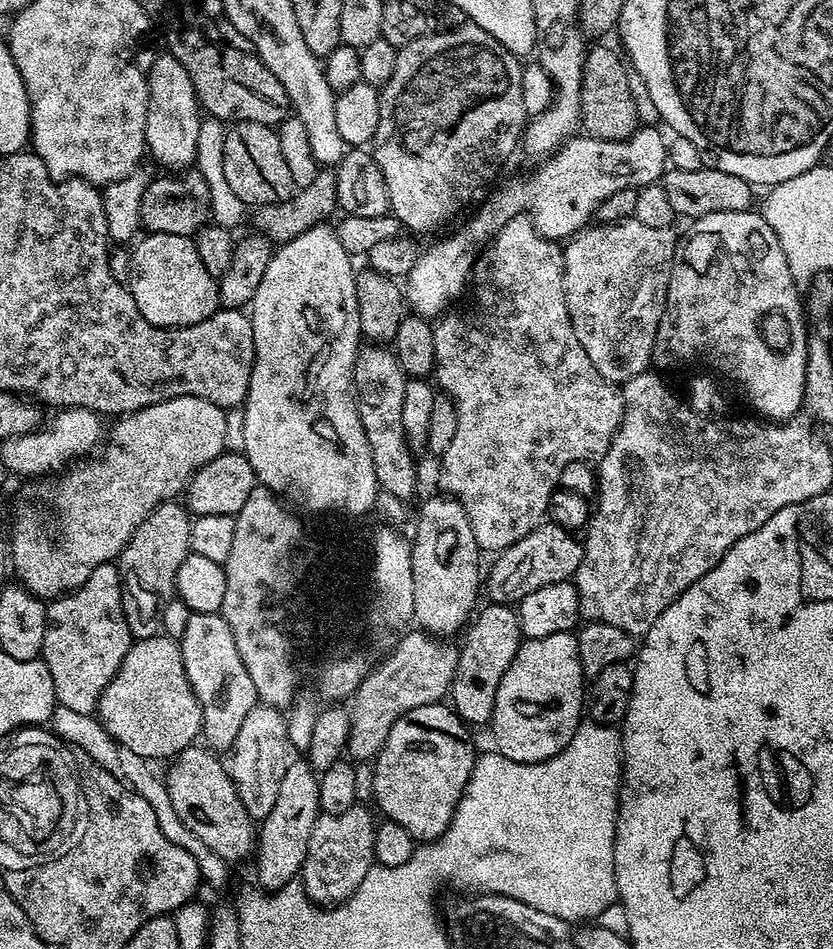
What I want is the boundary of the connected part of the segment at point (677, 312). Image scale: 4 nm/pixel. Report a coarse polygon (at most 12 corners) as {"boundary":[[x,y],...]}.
{"boundary":[[756,210],[695,217],[652,364],[804,403],[810,328]]}

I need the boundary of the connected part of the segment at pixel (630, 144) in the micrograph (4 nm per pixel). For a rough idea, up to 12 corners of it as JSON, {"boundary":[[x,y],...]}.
{"boundary":[[660,128],[625,140],[577,134],[498,189],[406,277],[415,315],[439,317],[470,264],[529,212],[564,242],[623,188],[657,183]]}

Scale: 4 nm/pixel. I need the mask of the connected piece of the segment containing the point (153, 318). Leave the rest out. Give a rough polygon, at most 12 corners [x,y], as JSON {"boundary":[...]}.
{"boundary":[[137,239],[126,281],[142,318],[213,316],[220,286],[195,239]]}

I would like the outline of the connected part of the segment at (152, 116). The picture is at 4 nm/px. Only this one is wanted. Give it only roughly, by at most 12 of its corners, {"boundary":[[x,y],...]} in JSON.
{"boundary":[[186,66],[148,72],[146,148],[164,170],[196,163],[202,119]]}

